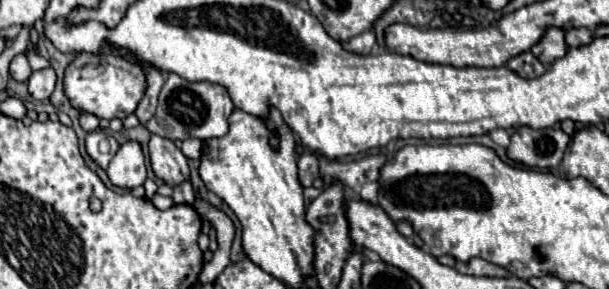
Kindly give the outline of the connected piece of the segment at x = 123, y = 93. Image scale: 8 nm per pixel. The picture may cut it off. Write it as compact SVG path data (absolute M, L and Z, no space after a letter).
M77 54L77 58L65 70L65 94L71 104L83 112L91 112L97 118L127 118L135 114L141 98L147 90L147 76L143 68L123 56L115 54Z

